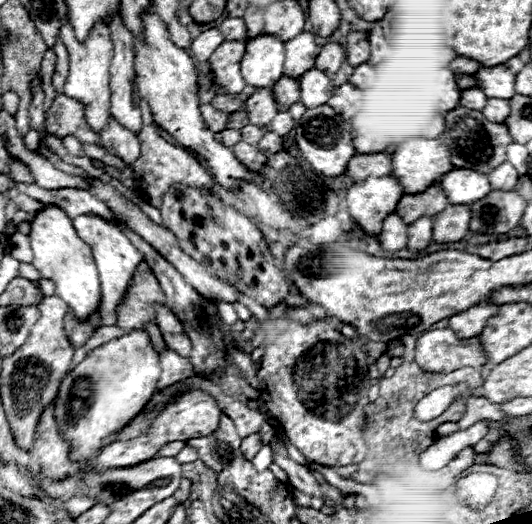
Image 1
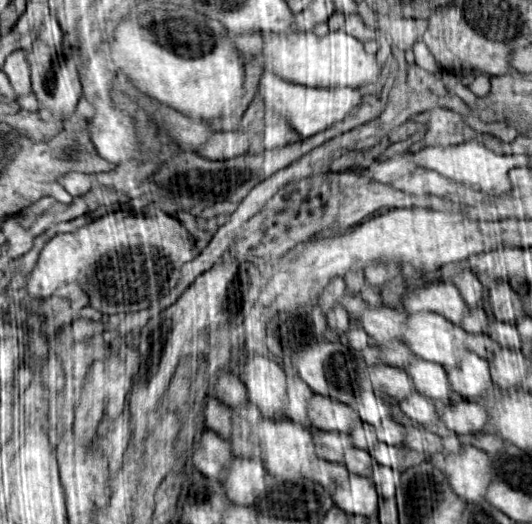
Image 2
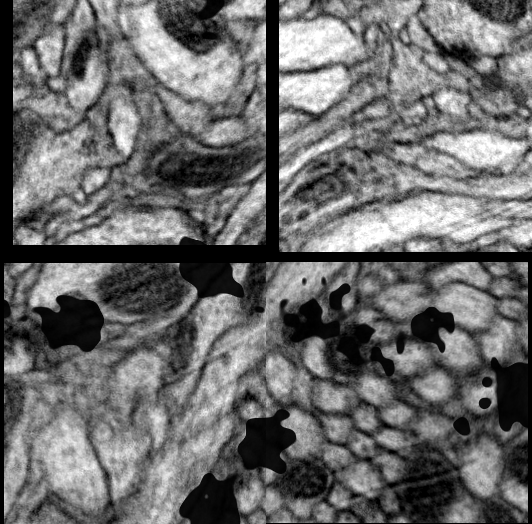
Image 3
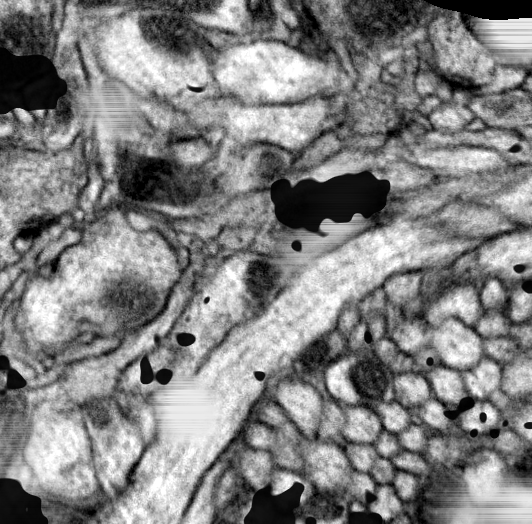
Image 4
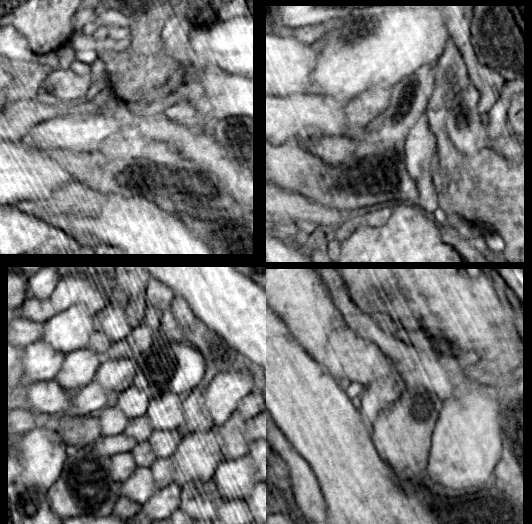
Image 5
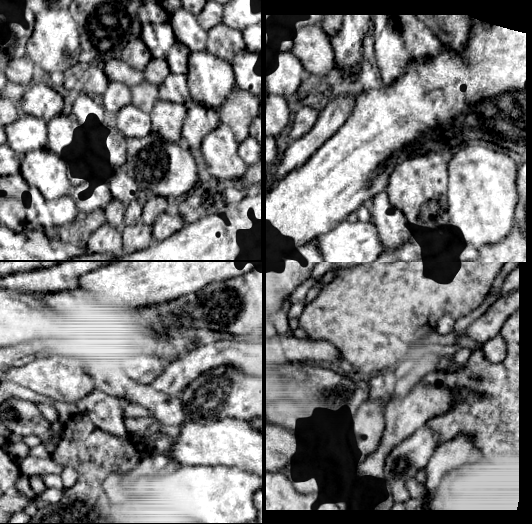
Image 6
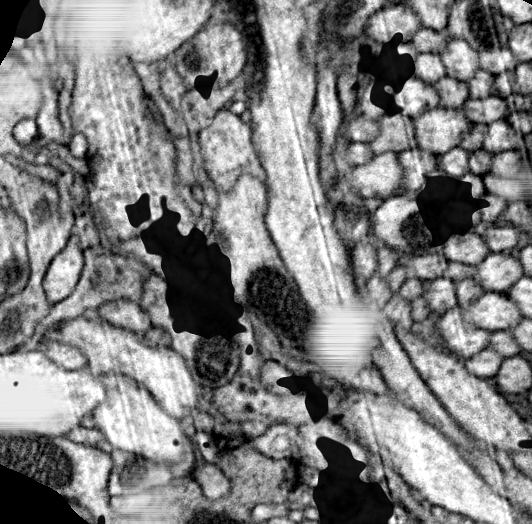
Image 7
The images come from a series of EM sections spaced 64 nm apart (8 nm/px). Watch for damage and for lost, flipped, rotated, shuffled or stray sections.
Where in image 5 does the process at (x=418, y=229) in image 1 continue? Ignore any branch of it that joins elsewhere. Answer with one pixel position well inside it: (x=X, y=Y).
(x=265, y=425)

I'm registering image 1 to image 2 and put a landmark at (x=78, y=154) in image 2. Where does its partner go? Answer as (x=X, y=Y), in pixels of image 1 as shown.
(x=223, y=444)

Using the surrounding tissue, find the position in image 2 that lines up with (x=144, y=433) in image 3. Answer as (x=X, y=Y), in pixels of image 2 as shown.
(x=106, y=443)

